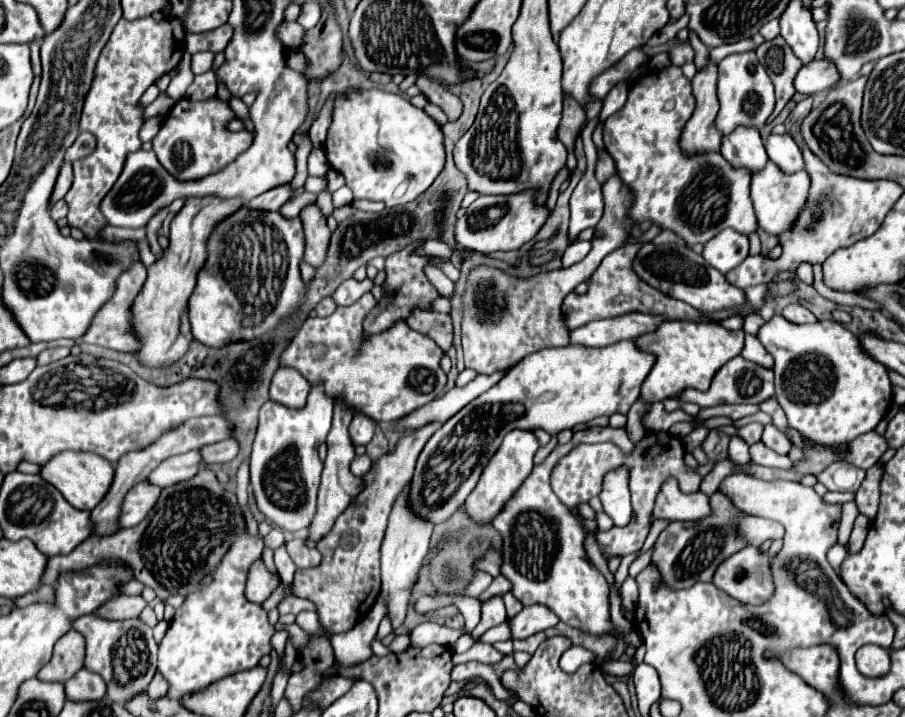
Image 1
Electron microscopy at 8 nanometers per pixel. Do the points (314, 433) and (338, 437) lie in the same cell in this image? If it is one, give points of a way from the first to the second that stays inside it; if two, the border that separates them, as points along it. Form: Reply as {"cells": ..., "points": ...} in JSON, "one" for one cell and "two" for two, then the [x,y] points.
{"cells":"two","points":[[326,443],[328,433],[331,431],[332,428],[335,402]]}

